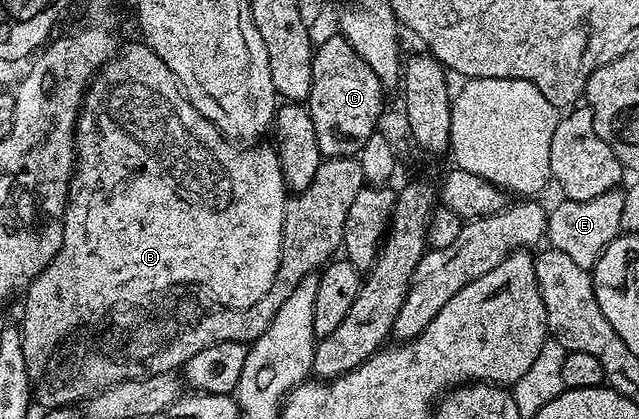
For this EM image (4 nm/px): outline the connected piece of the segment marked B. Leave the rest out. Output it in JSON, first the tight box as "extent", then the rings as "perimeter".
{"extent":[22,41,288,379],"perimeter":[[[141,41],[134,42],[117,51],[114,57],[95,74],[86,87],[86,97],[82,99],[82,109],[78,112],[78,126],[74,129],[74,153],[76,161],[74,174],[70,177],[70,194],[66,197],[66,215],[62,221],[62,243],[56,255],[36,276],[36,280],[25,291],[26,303],[22,306],[22,347],[24,364],[31,379],[42,377],[51,358],[59,346],[75,332],[81,331],[85,322],[90,322],[101,310],[118,306],[121,302],[138,302],[141,298],[150,298],[161,290],[166,290],[170,282],[199,282],[214,293],[213,301],[229,310],[247,310],[256,304],[272,288],[280,264],[282,251],[282,229],[286,215],[288,191],[280,168],[278,151],[273,145],[254,144],[243,148],[226,138],[204,116],[194,111],[185,93],[174,80],[174,73],[152,52],[152,48]]]}

